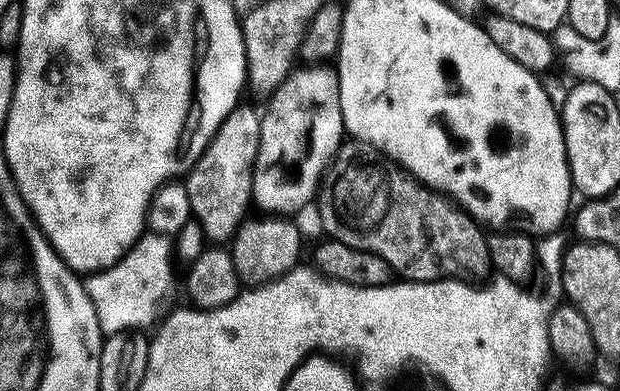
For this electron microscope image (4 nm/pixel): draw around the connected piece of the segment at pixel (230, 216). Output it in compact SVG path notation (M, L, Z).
M245 104L235 106L210 137L210 143L198 157L194 169L185 175L184 185L190 201L190 213L202 229L207 243L229 243L247 217L246 209L251 209L252 176L260 144L261 123L259 111Z

